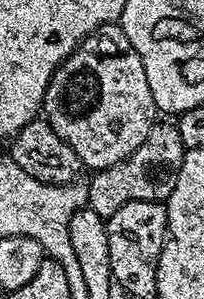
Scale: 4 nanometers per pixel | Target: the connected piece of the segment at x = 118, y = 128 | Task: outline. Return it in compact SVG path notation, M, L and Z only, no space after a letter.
M118 22L106 23L91 31L73 49L73 53L53 73L45 89L41 108L47 124L77 153L84 168L92 172L104 171L107 167L117 165L127 159L149 137L149 129L157 121L157 108L153 93L149 93L149 81L145 77L145 65L137 57L137 49L129 45L122 26Z

